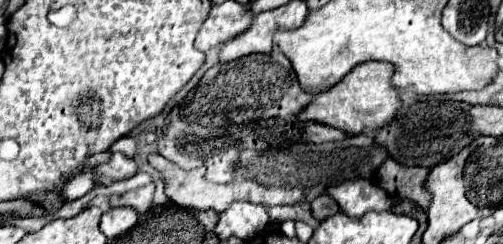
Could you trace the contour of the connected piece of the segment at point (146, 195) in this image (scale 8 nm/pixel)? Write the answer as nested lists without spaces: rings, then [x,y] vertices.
[[[146,184],[122,196],[110,196],[110,206],[130,206],[140,214],[146,214],[152,208],[152,200],[154,200],[154,184]]]

